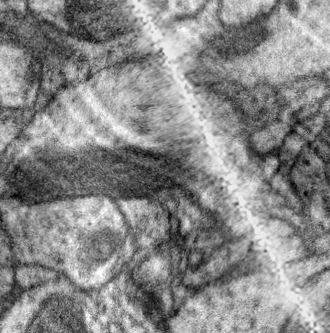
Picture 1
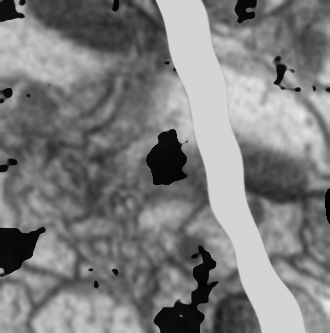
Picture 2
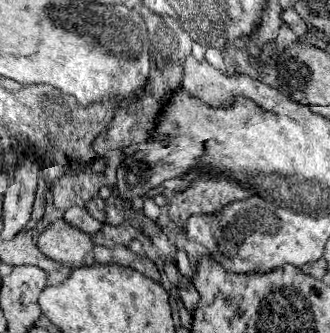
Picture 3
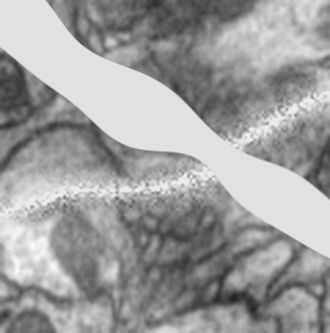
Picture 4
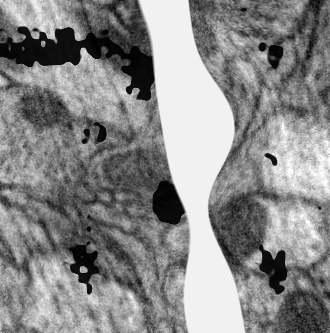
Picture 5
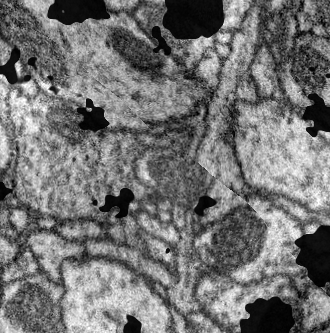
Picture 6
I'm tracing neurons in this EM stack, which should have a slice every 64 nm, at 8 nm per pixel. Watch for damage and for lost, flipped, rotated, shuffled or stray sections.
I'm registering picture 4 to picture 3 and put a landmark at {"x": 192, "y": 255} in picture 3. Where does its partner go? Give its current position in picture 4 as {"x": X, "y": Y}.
{"x": 116, "y": 300}

